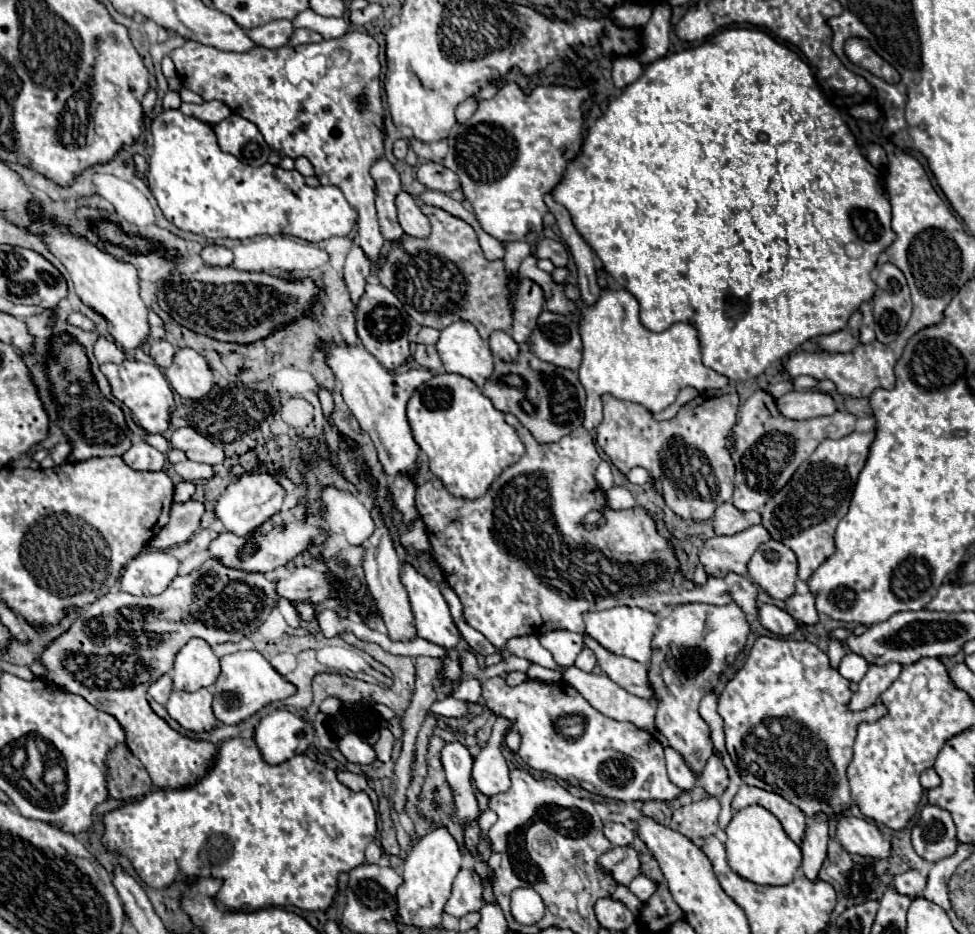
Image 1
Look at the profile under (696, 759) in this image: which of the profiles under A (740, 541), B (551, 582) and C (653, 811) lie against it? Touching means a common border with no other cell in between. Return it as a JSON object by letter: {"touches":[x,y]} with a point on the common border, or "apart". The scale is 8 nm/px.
{"A":"apart","B":{"touches":[712,604]},"C":"apart"}

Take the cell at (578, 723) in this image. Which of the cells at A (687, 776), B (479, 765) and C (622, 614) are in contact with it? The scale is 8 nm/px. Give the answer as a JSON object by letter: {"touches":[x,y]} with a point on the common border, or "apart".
{"A":{"touches":[667,772]},"B":{"touches":[508,719]},"C":"apart"}

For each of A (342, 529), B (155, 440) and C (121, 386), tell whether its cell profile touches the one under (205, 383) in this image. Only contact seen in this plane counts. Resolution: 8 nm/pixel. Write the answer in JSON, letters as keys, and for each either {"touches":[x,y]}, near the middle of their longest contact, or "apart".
{"A":"apart","B":"apart","C":{"touches":[169,384]}}

